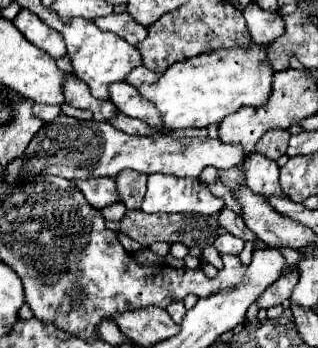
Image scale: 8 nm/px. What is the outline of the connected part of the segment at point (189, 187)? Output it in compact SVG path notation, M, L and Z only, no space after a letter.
M150 175L148 177L148 191L142 203L144 213L206 213L214 215L224 209L224 199L214 197L206 183L198 181L196 177L172 177L172 175Z

